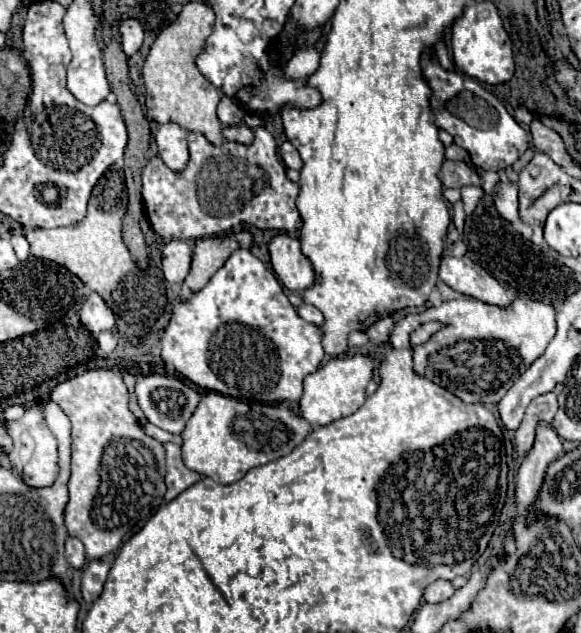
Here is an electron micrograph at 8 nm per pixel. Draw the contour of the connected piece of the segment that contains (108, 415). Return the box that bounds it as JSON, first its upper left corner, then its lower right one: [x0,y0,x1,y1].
[51,369,165,559]

